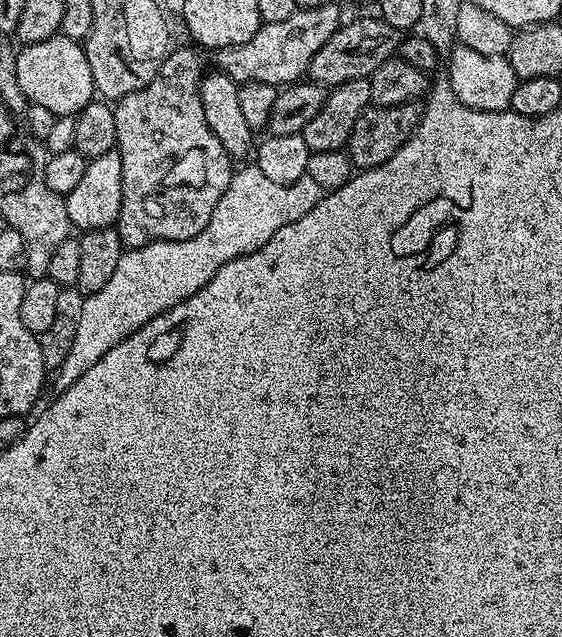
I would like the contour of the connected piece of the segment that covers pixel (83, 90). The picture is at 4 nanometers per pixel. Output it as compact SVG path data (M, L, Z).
M60 33L47 41L30 43L16 52L19 89L29 103L43 105L58 117L76 116L88 103L94 102L95 88L91 77L91 65L85 56L84 46L78 40Z

